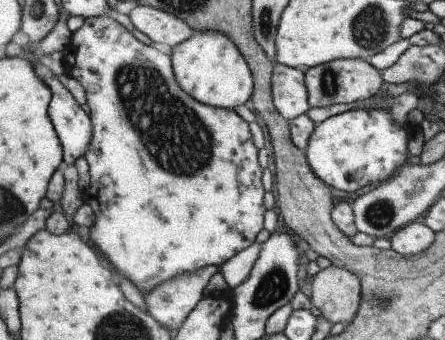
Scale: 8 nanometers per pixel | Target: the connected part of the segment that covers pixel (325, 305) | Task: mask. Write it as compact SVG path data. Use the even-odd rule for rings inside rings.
M331 264L314 275L309 298L332 324L350 323L359 309L361 282L352 271Z

